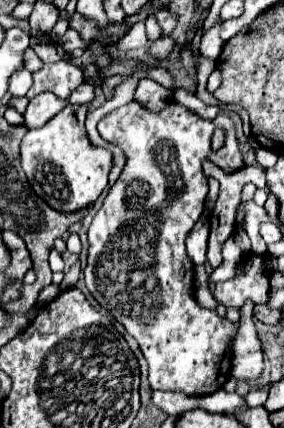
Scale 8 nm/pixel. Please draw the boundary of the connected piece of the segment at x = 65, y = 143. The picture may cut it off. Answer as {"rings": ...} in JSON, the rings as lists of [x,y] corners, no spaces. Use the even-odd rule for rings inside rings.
{"rings":[[[90,103],[86,105],[66,105],[54,119],[50,119],[44,127],[40,129],[30,129],[26,133],[26,137],[22,139],[22,169],[28,177],[28,183],[32,185],[34,193],[44,199],[52,209],[62,211],[62,213],[74,213],[80,209],[86,209],[90,205],[94,205],[98,201],[98,197],[102,195],[104,187],[108,185],[108,175],[110,169],[114,165],[114,157],[108,149],[102,147],[94,147],[88,137],[86,137],[86,129],[84,129],[84,121],[86,121],[86,113],[88,113]]]}

